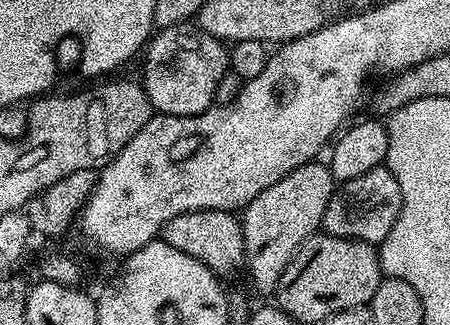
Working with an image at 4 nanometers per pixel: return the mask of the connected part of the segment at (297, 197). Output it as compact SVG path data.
M314 160L295 168L295 172L287 172L287 176L275 180L271 188L263 188L263 192L244 207L240 220L245 237L245 270L259 293L272 295L276 291L295 252L299 252L310 236L318 233L334 189L335 179L328 165Z

